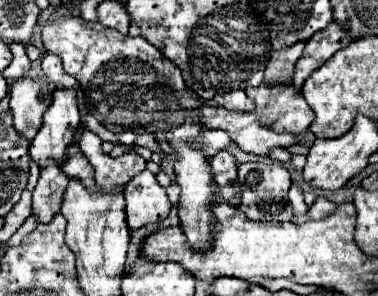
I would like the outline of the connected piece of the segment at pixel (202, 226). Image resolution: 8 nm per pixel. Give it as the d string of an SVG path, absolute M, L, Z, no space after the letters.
M186 122L184 126L178 126L170 132L170 146L176 150L176 164L174 164L174 172L176 172L176 182L180 184L182 188L182 196L180 196L180 226L184 228L186 232L186 238L188 242L192 244L194 250L206 250L208 244L210 244L210 226L214 224L212 220L212 212L210 212L210 198L212 198L212 192L216 190L214 188L214 182L212 182L212 176L210 176L210 166L208 166L208 158L190 148L188 146L188 140L198 136L204 128L198 126L198 124L190 124Z

